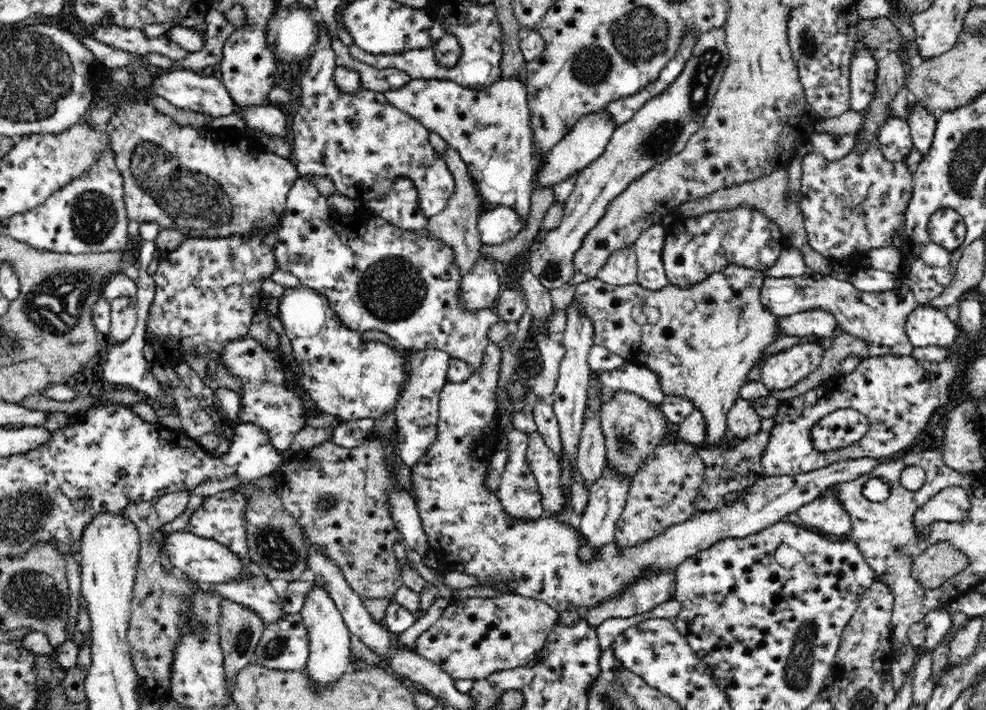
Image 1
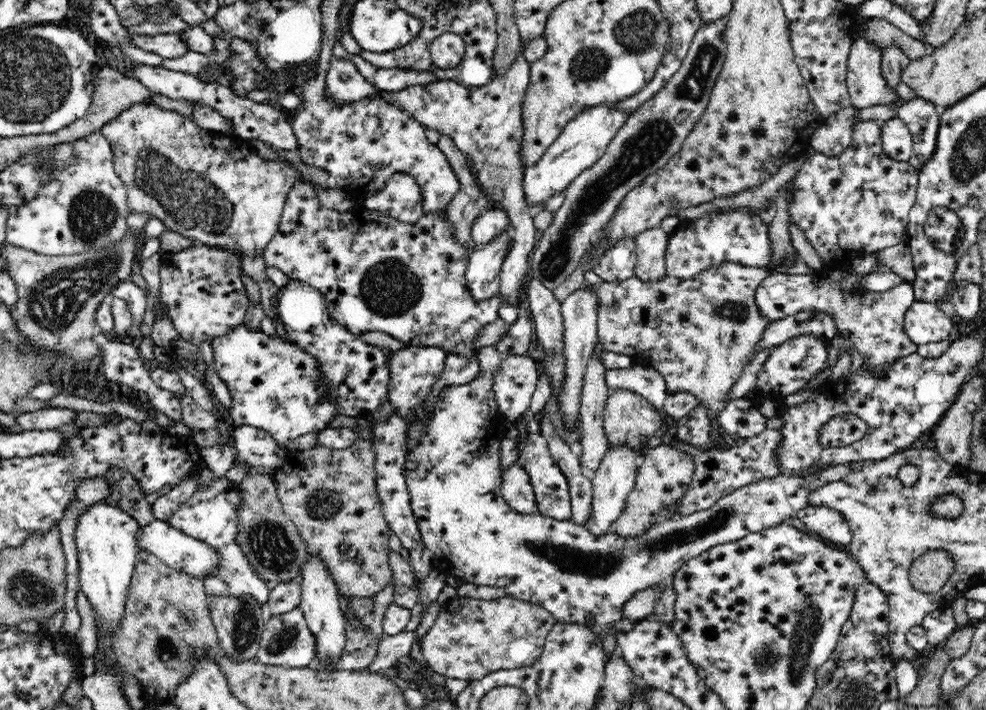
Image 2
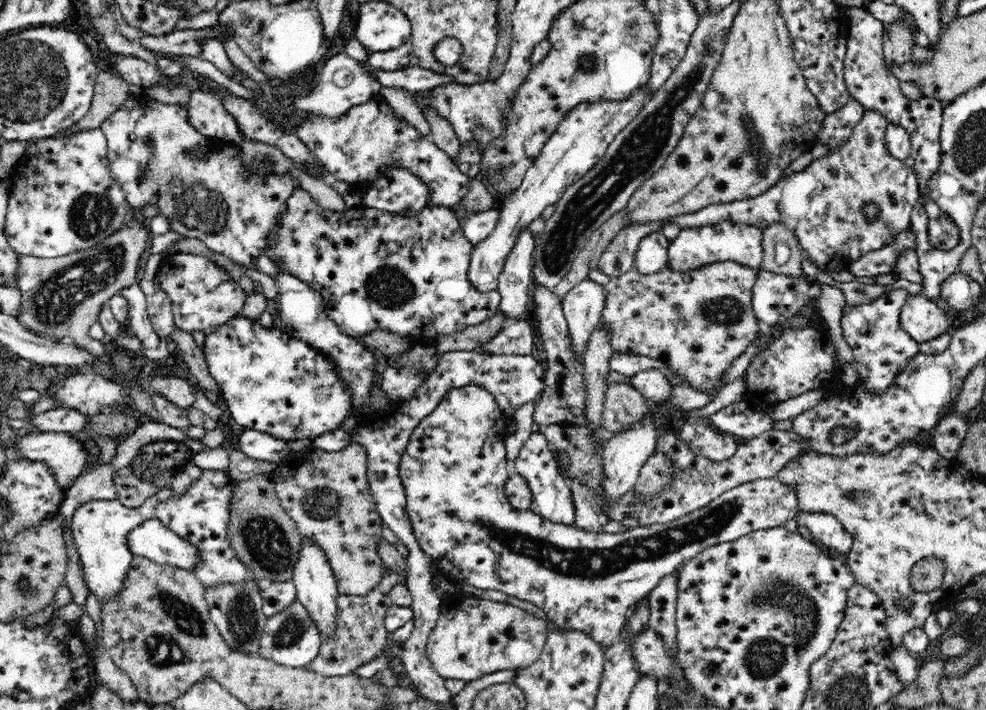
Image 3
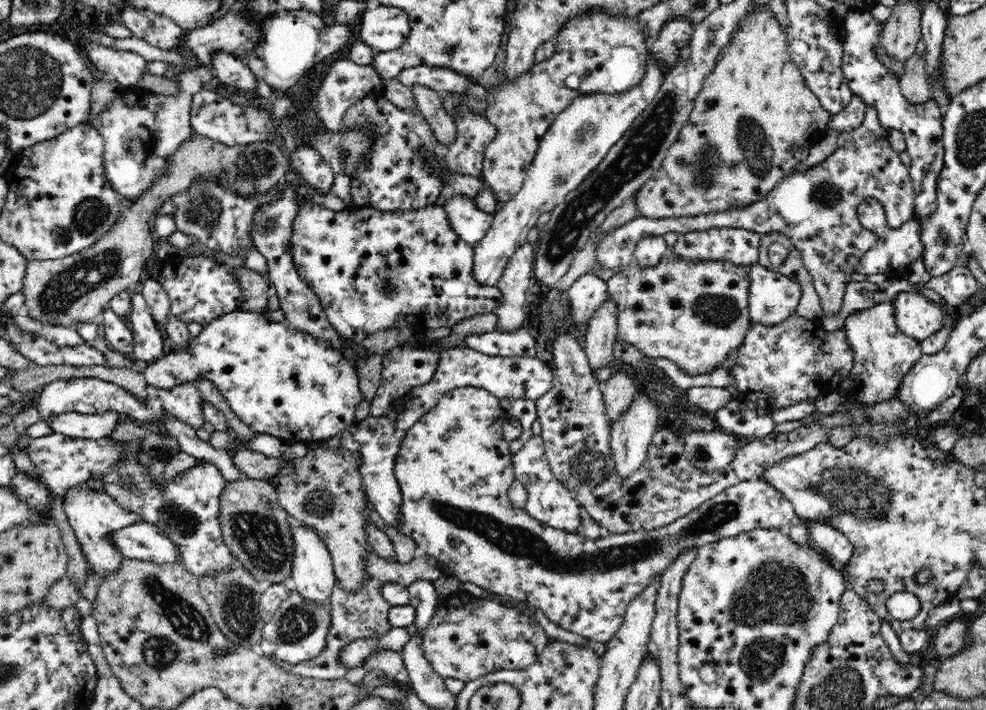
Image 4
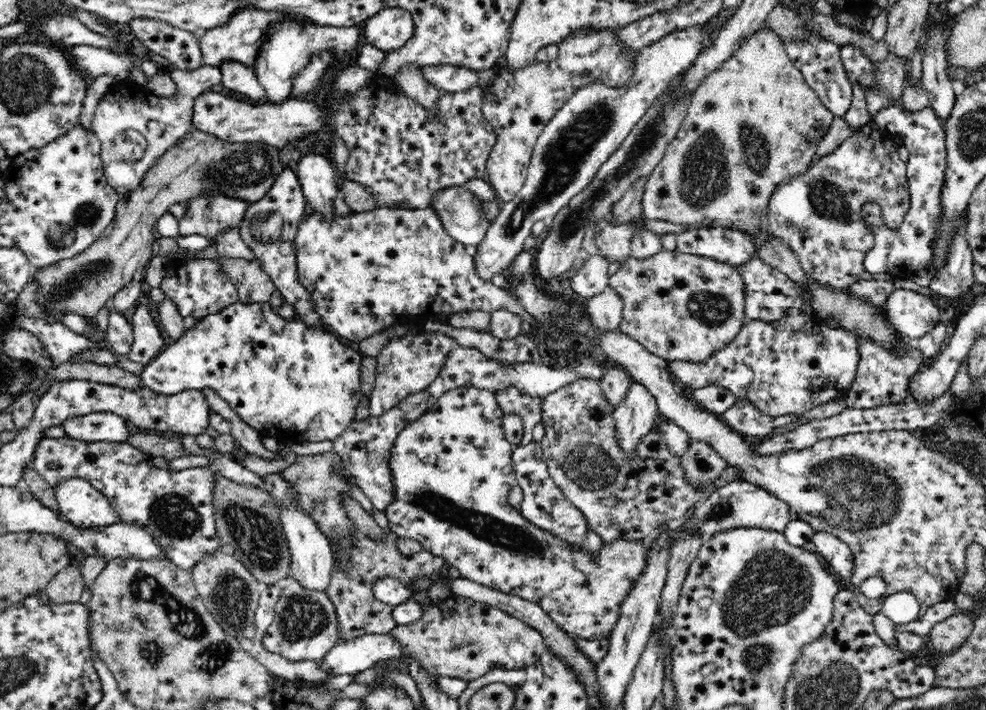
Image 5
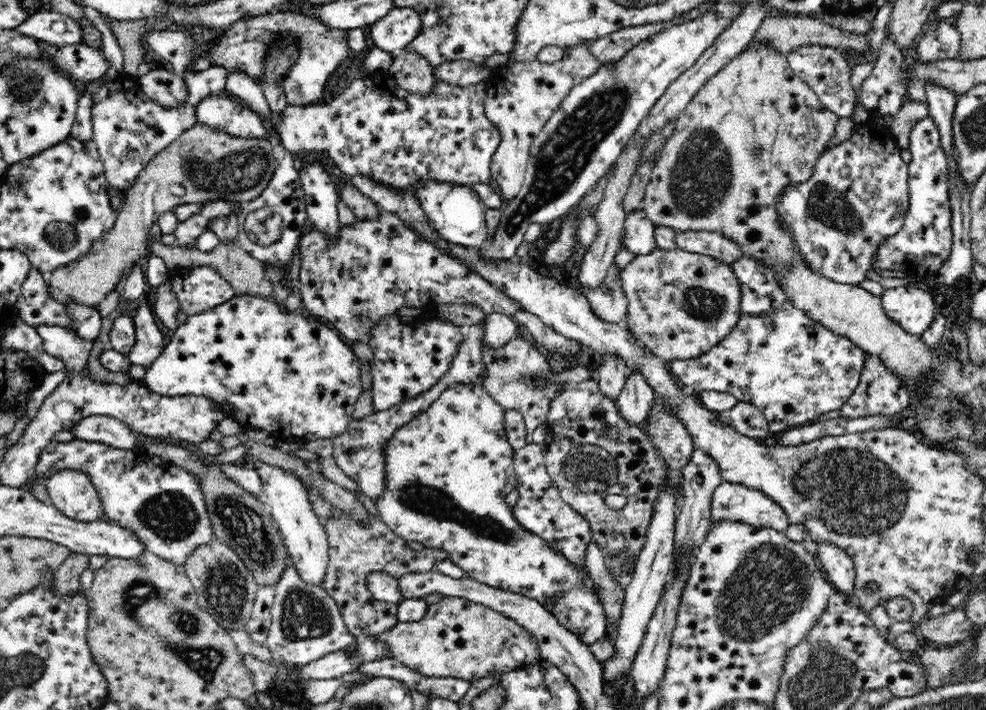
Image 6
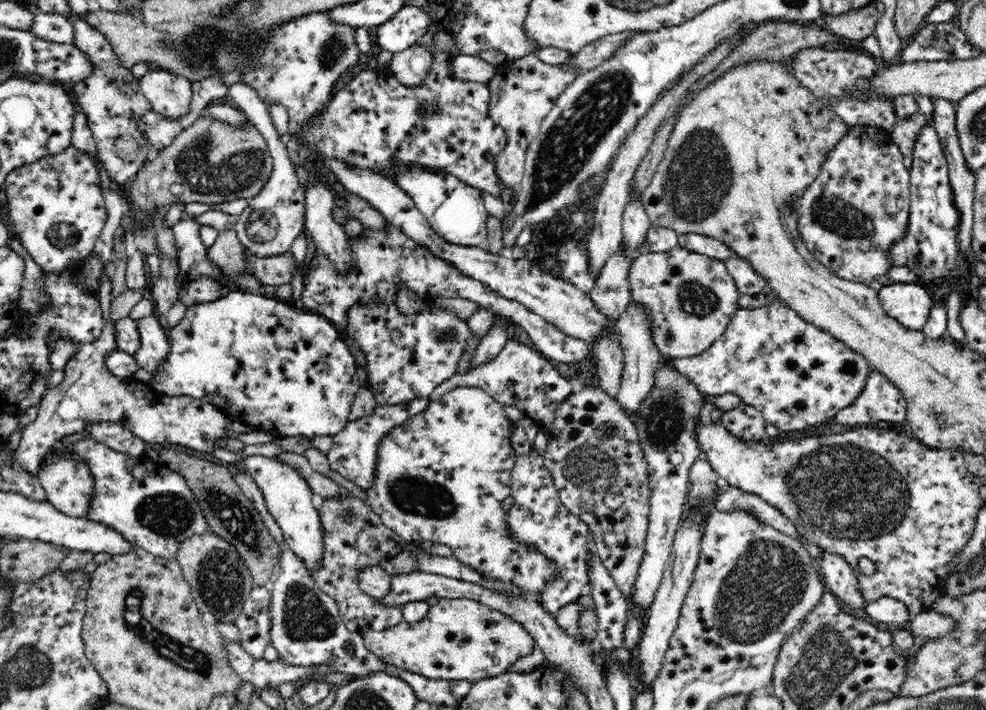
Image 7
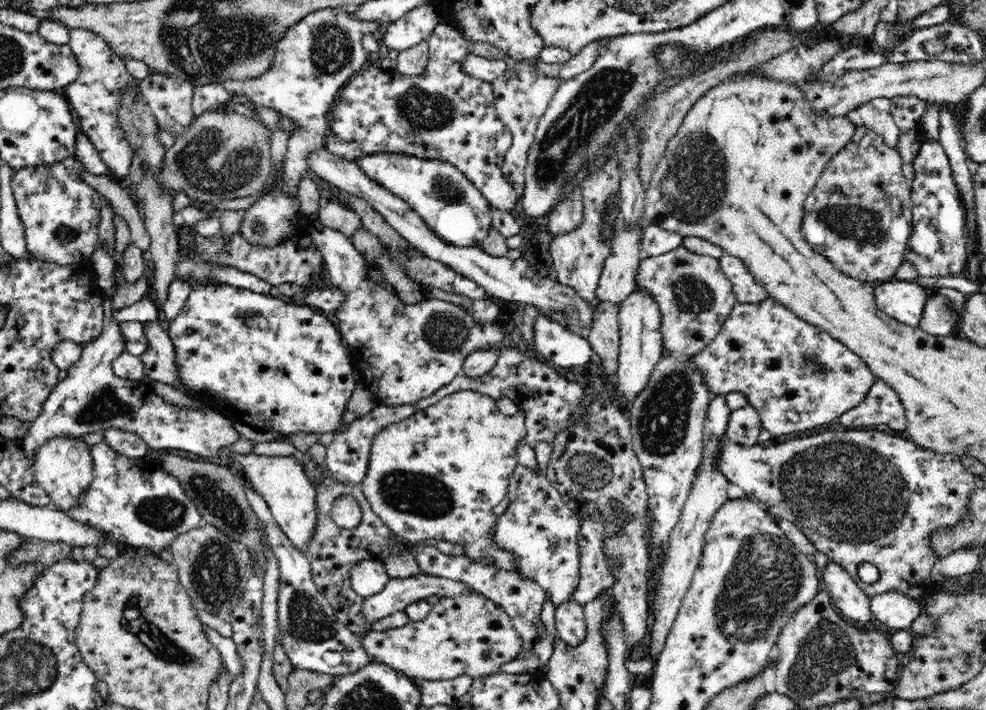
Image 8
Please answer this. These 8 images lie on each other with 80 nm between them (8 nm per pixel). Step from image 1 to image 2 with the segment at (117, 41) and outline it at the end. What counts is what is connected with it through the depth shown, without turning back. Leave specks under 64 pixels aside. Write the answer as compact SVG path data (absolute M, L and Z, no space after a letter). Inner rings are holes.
M181 32L168 34L154 34L146 36L142 34L129 35L130 42L148 52L155 52L162 58L180 58L186 52L190 52L187 41L183 40Z

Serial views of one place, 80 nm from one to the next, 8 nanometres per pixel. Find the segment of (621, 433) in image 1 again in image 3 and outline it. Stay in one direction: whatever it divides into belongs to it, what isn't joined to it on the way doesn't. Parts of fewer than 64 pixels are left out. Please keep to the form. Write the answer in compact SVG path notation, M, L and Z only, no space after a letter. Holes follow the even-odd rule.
M614 381L607 384L604 392L602 422L608 436L626 430L630 424L642 422L644 416L653 411L652 405L630 381Z

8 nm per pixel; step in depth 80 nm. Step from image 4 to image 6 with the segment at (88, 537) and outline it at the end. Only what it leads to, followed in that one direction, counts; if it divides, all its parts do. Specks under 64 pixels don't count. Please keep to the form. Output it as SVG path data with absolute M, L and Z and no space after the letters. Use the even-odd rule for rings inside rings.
M62 468L60 472L44 480L51 498L48 503L54 505L64 516L74 520L104 521L104 515L101 514L100 495L88 473L80 472L79 469Z

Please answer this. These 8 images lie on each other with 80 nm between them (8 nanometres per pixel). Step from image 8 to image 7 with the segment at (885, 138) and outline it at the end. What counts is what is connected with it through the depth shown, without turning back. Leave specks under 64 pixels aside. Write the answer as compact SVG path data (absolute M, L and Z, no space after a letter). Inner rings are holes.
M859 47L844 50L819 51L819 48L804 49L793 55L793 75L825 106L830 106L846 125L866 126L890 135L895 131L896 117L892 102L883 98L874 98L872 103L861 101L851 94L857 79L870 77L878 68L880 60L874 58Z

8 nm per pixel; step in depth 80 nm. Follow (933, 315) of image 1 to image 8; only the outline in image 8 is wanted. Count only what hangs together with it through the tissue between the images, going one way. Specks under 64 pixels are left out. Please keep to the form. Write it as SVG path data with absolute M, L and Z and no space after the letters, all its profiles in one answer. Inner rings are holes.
M886 280L874 286L874 299L878 309L914 328L920 324L928 298L929 291L910 280Z

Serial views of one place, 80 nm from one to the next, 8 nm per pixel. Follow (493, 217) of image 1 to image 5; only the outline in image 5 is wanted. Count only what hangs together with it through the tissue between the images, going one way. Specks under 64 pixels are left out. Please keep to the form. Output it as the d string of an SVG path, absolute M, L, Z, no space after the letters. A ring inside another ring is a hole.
M463 185L434 192L429 208L440 219L444 231L464 246L478 246L487 235L491 222L484 212L483 202Z

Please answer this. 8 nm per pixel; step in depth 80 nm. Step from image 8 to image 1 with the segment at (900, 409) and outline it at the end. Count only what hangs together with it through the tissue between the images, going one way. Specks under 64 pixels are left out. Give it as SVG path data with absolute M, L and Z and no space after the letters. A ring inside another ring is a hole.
M807 271L801 276L766 277L761 284L760 302L777 317L786 317L807 310L826 310L835 316L837 324L848 334L868 343L869 358L884 355L910 355L914 345L905 331L908 314L917 302L911 288L902 283L898 288L884 292L864 292L853 284L819 272Z

